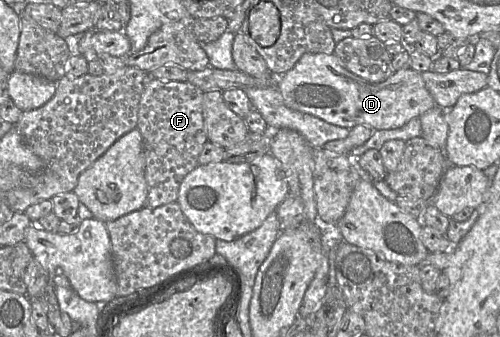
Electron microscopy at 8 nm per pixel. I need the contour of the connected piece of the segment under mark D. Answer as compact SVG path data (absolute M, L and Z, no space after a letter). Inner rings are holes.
M306 53L302 55L291 70L278 76L278 80L273 86L278 88L288 108L311 114L328 123L348 129L357 125L365 125L376 131L400 128L412 118L420 117L424 112L437 106L425 86L421 73L407 68L394 72L381 83L372 84L344 68L334 53Z

